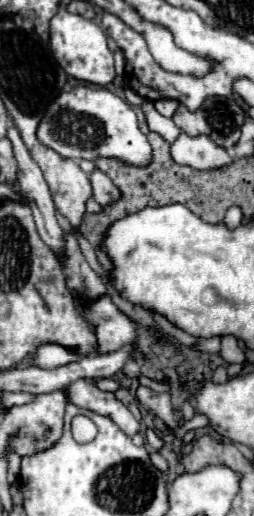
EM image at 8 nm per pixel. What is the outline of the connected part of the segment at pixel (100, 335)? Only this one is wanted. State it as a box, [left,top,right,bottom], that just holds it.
[84,296,138,354]

